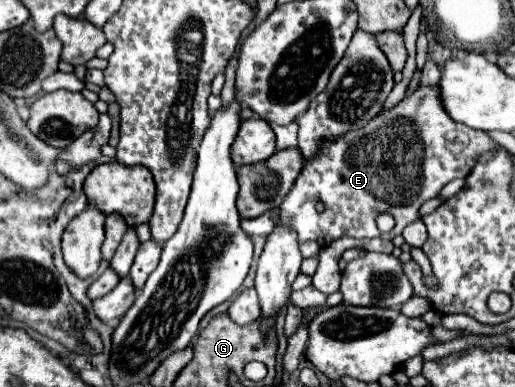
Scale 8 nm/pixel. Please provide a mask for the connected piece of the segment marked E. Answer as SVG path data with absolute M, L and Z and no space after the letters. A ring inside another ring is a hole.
M434 86L434 88L418 88L416 92L406 94L406 98L404 98L398 106L394 106L392 110L382 112L382 114L378 114L376 118L372 118L372 120L370 120L364 128L360 128L360 130L352 130L352 132L348 132L348 134L340 136L340 138L338 138L338 140L334 140L334 142L326 142L326 144L322 146L322 150L320 150L320 154L318 154L316 158L306 160L306 164L304 164L304 168L302 168L302 172L300 172L300 176L298 176L296 184L292 186L290 194L286 196L286 200L280 204L276 224L292 228L292 230L298 234L298 242L300 242L300 244L302 244L302 242L306 242L306 240L314 240L314 242L318 242L322 248L326 248L332 240L342 238L342 236L352 236L352 238L384 238L384 240L392 240L394 236L402 234L402 230L404 230L410 222L414 222L414 220L418 220L418 218L420 218L418 208L420 208L426 200L436 198L436 196L438 196L438 192L440 192L440 190L442 190L442 188L444 188L450 180L456 180L456 178L466 178L466 174L468 174L468 172L470 172L470 168L476 164L476 160L478 160L484 152L488 152L488 150L492 150L492 148L496 148L496 146L498 146L498 144L496 144L494 140L490 140L484 132L480 132L480 130L472 130L472 128L468 128L468 126L464 126L464 124L456 124L456 122L454 122L454 120L452 120L452 118L444 112L444 106L440 104L440 96L438 96L436 92L438 92L438 88L436 88L436 86ZM316 202L322 202L322 204L324 204L324 210L322 210L322 212L318 212L318 210L316 210ZM380 212L390 212L390 214L396 218L396 226L394 226L388 234L382 234L380 230L376 230L376 216L378 216Z

